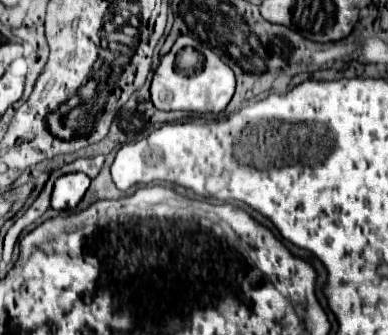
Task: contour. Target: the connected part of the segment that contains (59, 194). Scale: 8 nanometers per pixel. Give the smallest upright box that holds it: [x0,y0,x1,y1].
[51,173,89,211]

